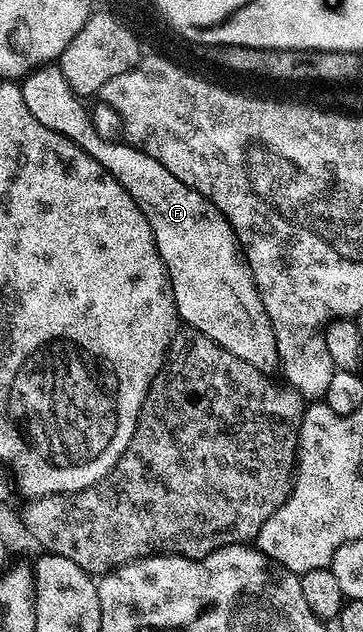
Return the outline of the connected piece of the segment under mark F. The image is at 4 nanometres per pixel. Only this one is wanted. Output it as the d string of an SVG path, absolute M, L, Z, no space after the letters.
M39 66L22 77L25 106L41 126L57 130L69 142L81 146L137 202L153 230L157 250L171 279L171 289L180 321L201 334L213 338L217 346L237 354L249 366L271 374L279 368L279 351L269 314L255 289L255 279L241 255L239 239L229 226L225 214L213 206L197 190L185 186L181 178L173 178L161 162L145 154L133 144L114 144L91 125L91 116L82 99L76 96L58 66Z

